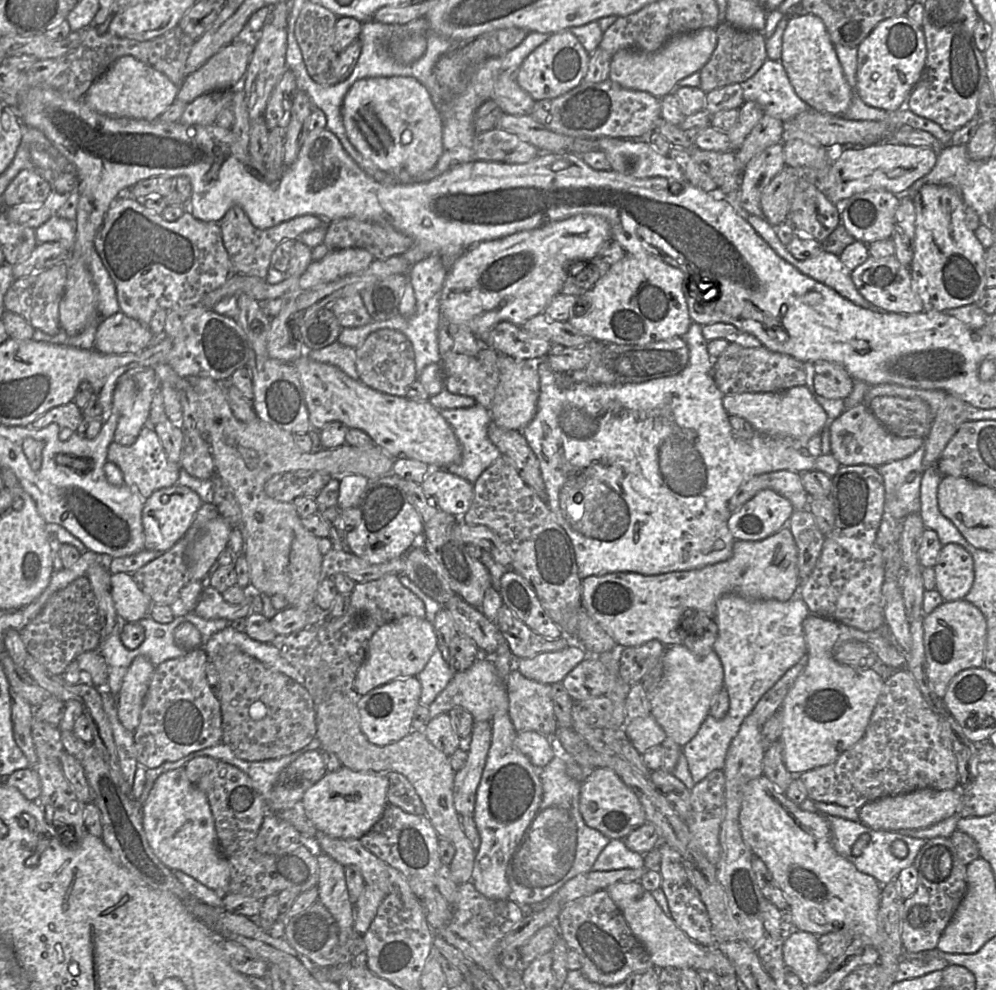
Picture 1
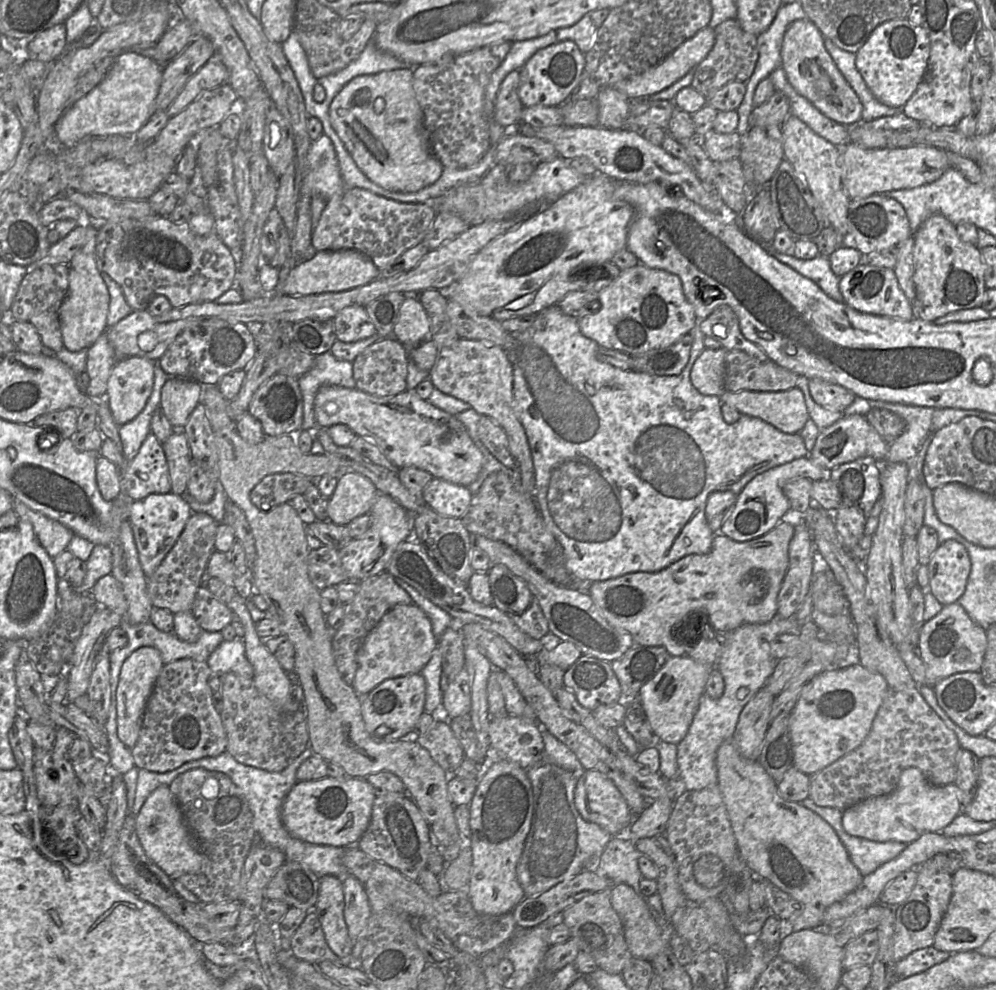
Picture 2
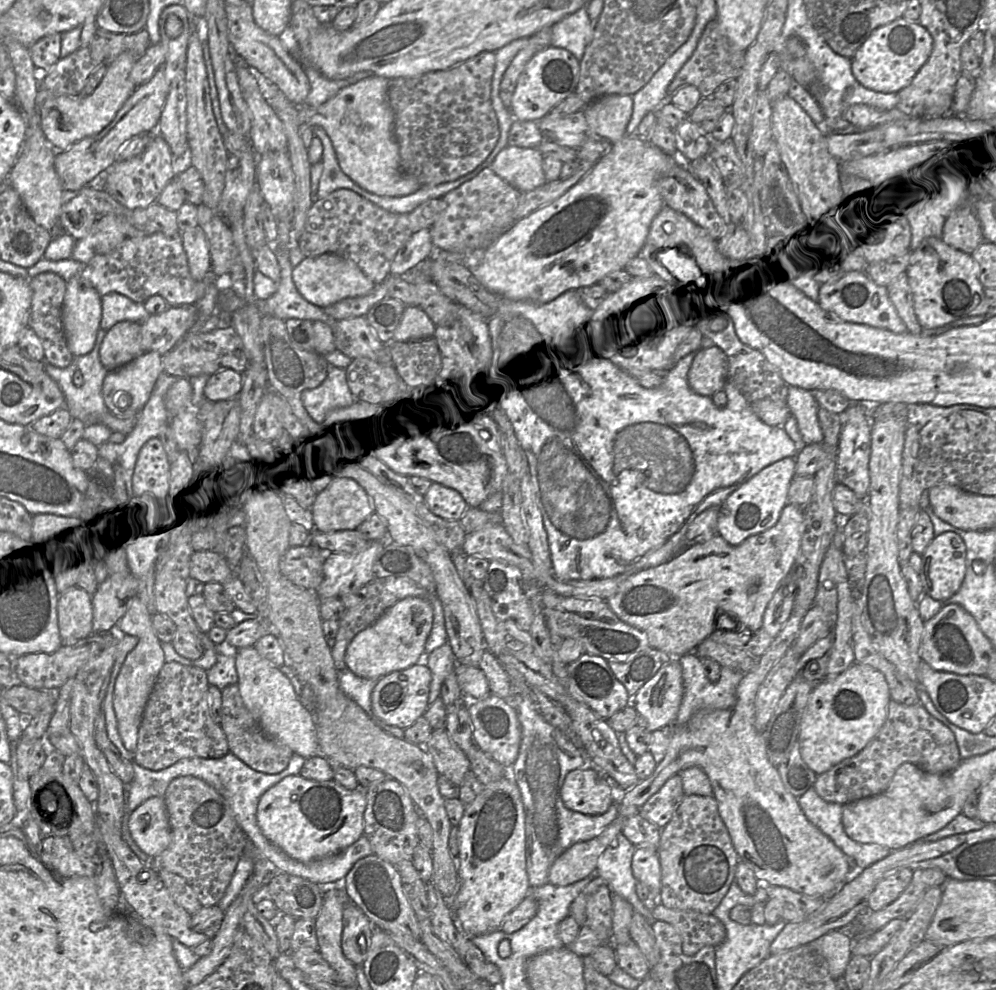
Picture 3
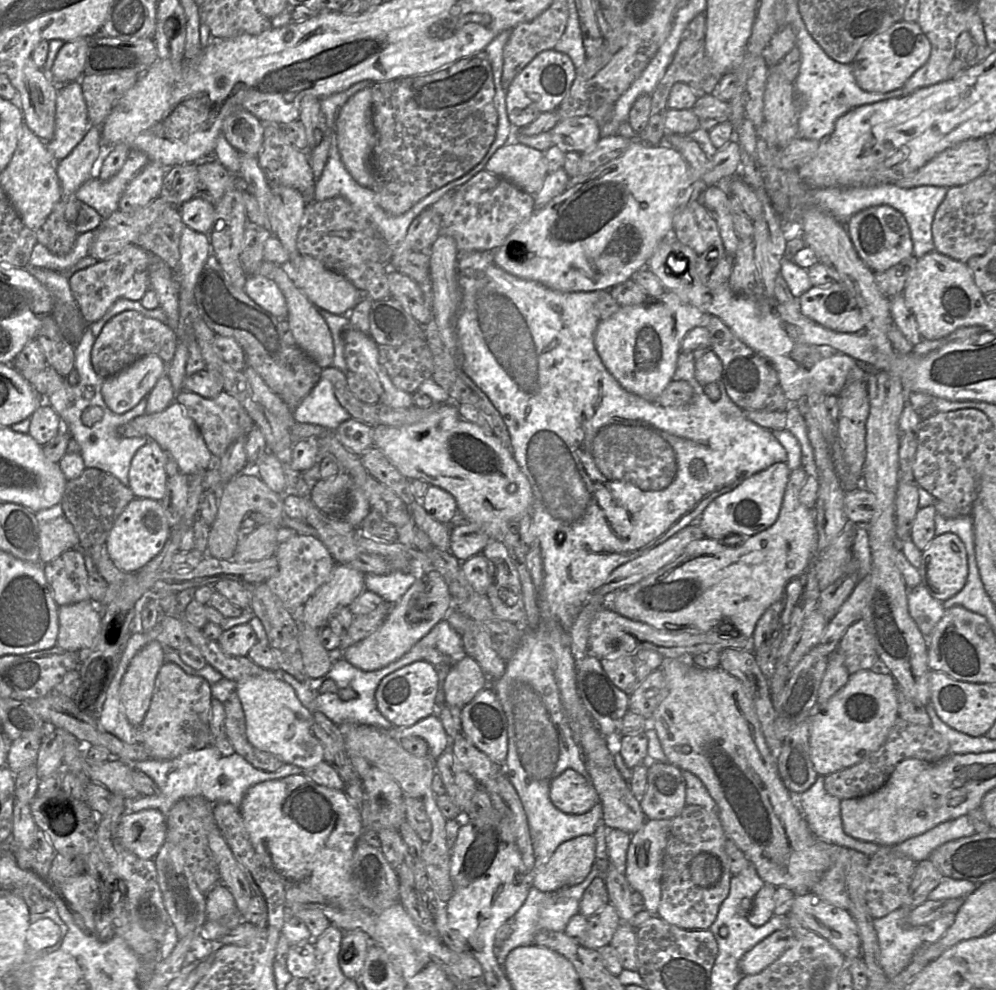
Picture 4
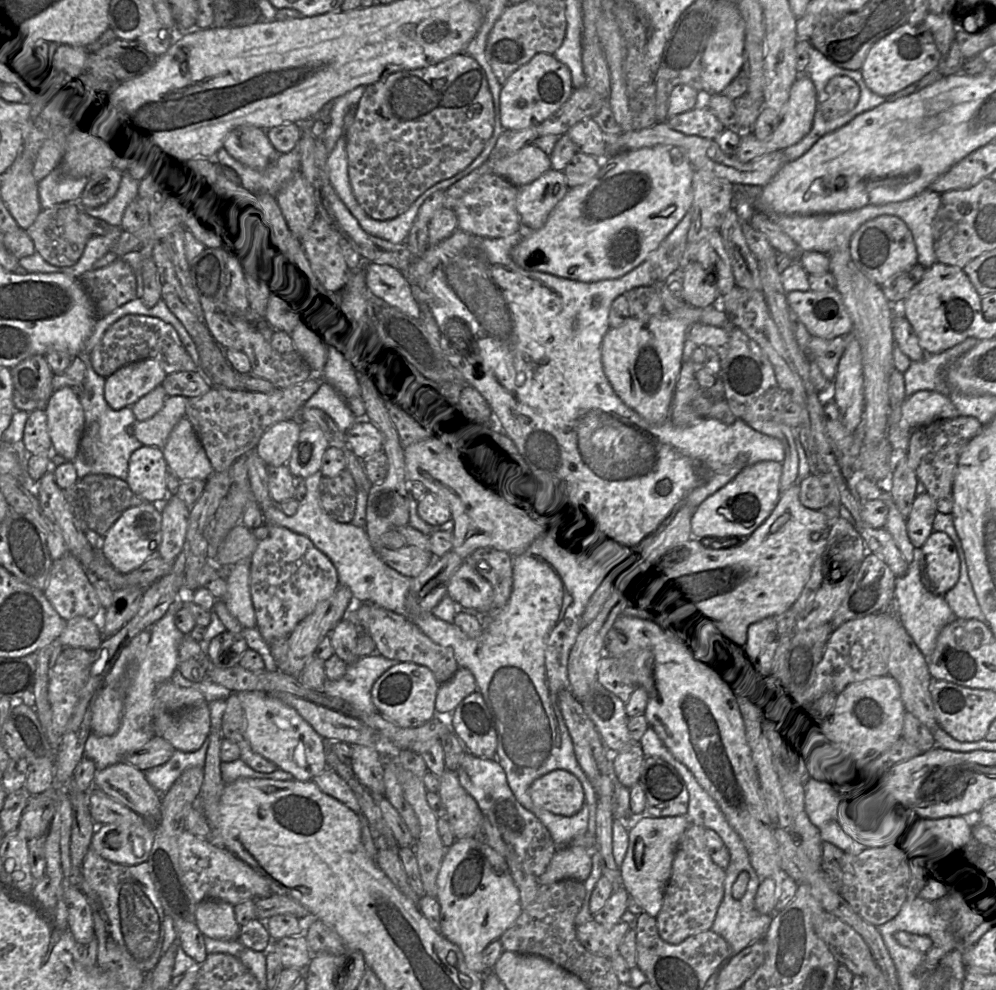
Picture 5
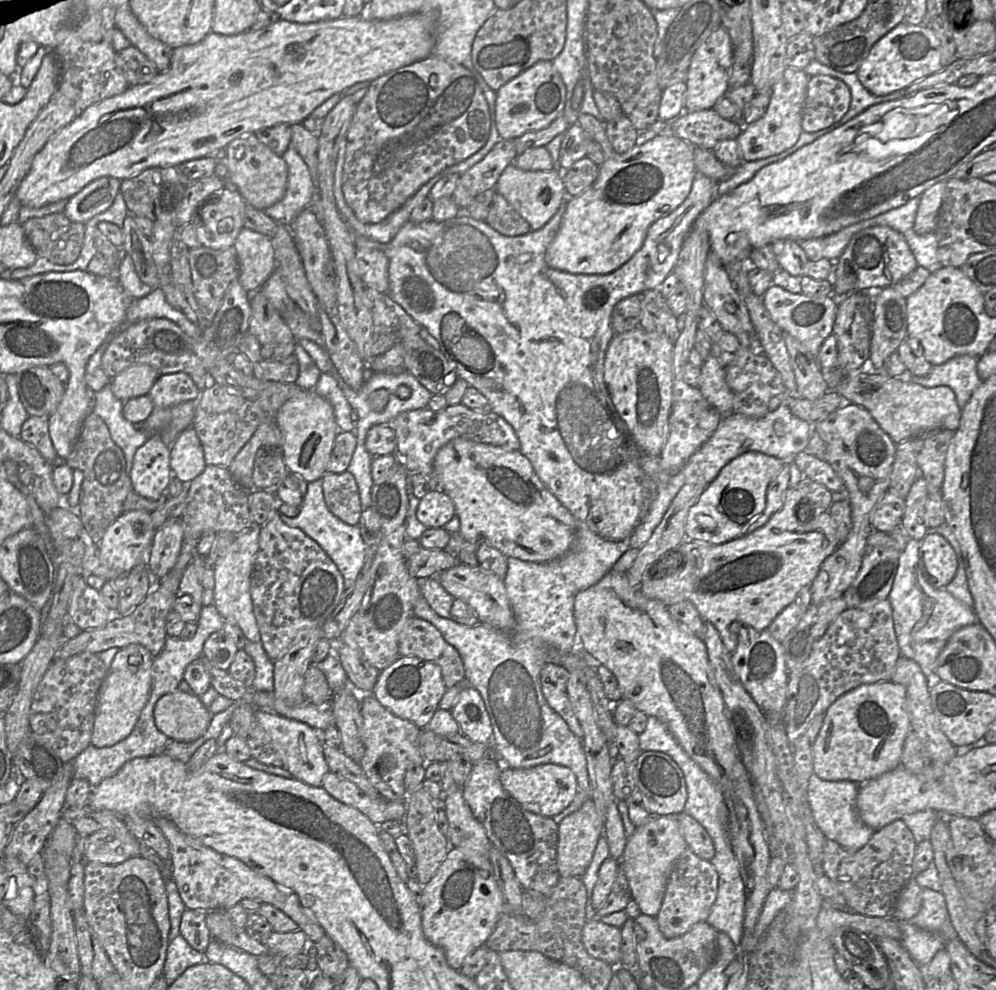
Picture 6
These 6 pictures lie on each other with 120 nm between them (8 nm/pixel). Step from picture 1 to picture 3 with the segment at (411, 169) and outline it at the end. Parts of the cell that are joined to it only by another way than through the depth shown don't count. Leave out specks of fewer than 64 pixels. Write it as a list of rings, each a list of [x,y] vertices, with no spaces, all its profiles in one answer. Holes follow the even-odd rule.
[[[372,75],[345,87],[321,106],[309,107],[303,123],[325,129],[332,140],[341,169],[360,187],[381,196],[405,196],[419,190],[421,185],[415,177],[403,174],[400,169],[399,145],[394,134],[395,116],[387,97],[389,84],[387,78]]]

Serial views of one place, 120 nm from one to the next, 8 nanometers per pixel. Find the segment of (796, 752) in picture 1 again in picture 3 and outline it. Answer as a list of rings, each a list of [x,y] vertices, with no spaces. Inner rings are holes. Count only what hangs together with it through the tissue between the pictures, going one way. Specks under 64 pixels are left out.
[[[854,663],[835,678],[825,678],[812,690],[804,711],[797,743],[806,765],[820,775],[862,751],[878,734],[891,700],[885,676],[878,670]]]

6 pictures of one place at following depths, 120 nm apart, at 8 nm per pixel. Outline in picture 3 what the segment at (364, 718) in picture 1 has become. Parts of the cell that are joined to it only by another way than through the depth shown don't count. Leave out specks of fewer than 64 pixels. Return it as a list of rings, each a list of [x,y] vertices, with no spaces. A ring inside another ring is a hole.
[[[423,661],[380,678],[371,696],[373,715],[387,725],[402,730],[409,728],[428,708],[431,681],[431,671]]]

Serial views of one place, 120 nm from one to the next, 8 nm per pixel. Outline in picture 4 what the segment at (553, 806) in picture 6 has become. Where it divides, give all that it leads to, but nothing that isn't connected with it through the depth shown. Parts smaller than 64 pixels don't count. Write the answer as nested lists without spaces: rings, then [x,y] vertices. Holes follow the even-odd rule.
[[[567,769],[550,785],[553,805],[566,814],[584,814],[598,802],[598,794],[591,782],[573,769]]]

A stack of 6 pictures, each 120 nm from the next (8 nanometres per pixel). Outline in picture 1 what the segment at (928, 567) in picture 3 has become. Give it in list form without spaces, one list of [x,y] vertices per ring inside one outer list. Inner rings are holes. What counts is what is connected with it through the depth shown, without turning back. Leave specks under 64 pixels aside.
[[[956,543],[944,545],[933,569],[936,590],[944,601],[965,599],[975,579],[973,557],[965,548]]]

